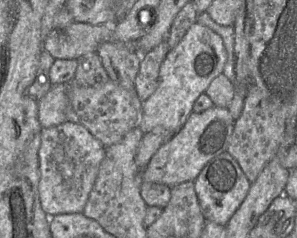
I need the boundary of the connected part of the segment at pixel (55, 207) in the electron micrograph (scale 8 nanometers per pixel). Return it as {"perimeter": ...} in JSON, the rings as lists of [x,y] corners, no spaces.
{"perimeter":[[[64,123],[42,128],[39,157],[39,196],[43,211],[49,216],[82,213],[96,180],[105,147],[82,125]]]}

